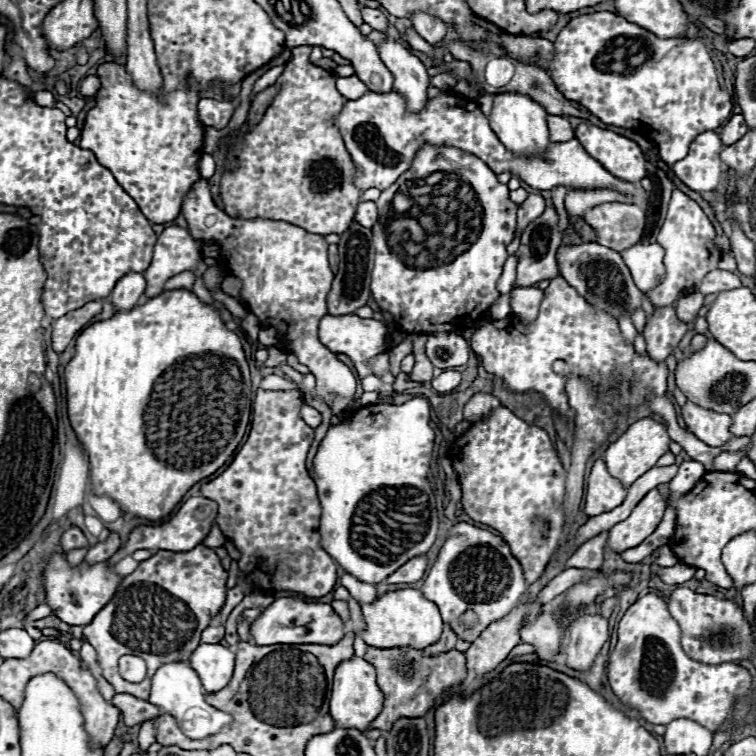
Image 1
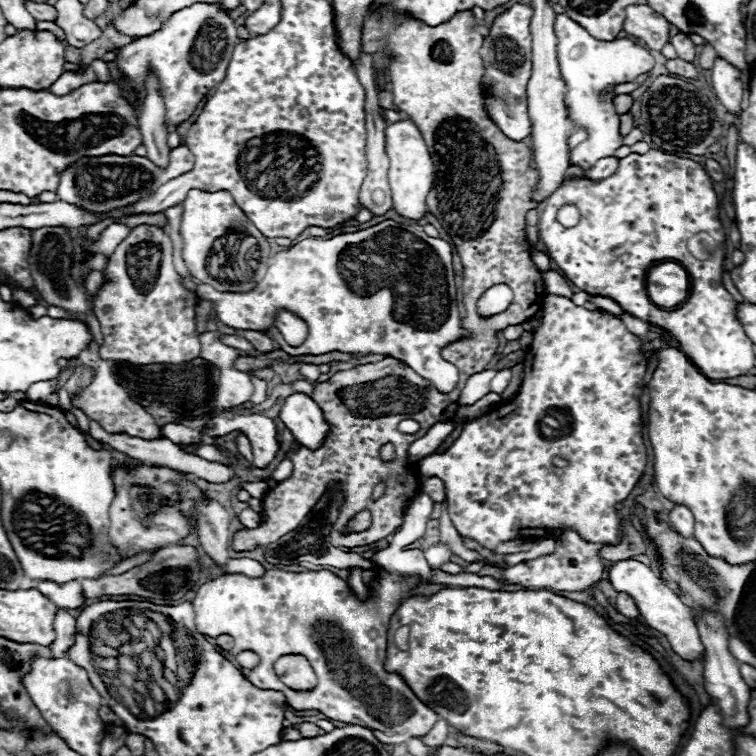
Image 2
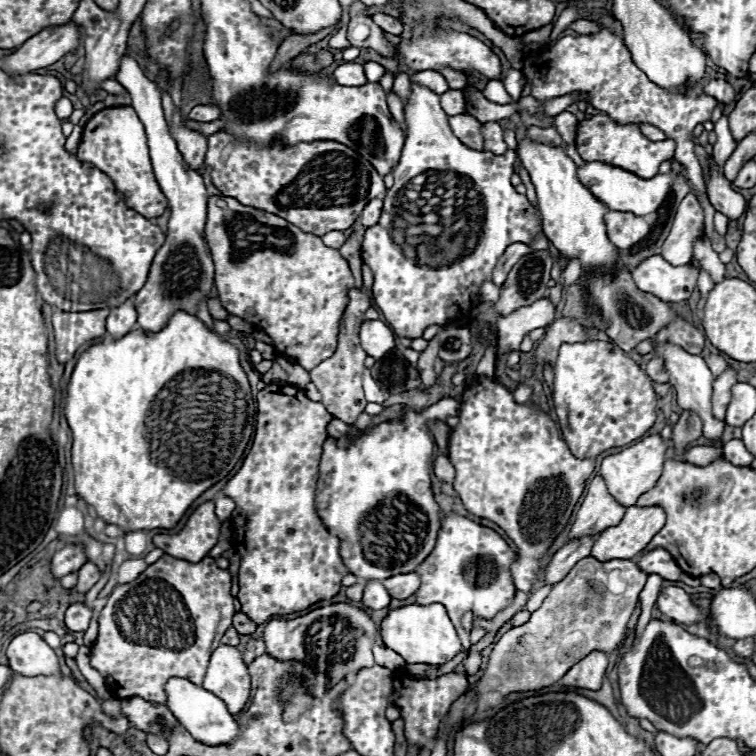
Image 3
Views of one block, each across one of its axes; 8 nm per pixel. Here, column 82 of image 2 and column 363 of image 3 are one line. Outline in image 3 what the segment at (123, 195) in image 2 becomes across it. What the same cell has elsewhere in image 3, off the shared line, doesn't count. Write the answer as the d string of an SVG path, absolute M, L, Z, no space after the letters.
M220 130L208 138L206 166L210 166L212 182L222 196L236 198L244 206L272 212L316 236L324 236L330 230L348 230L362 214L362 208L374 196L386 192L384 178L376 172L376 168L368 160L362 160L362 156L358 156L354 150L338 142L302 142L292 148L276 146L260 150L250 142L236 142L230 134Z

